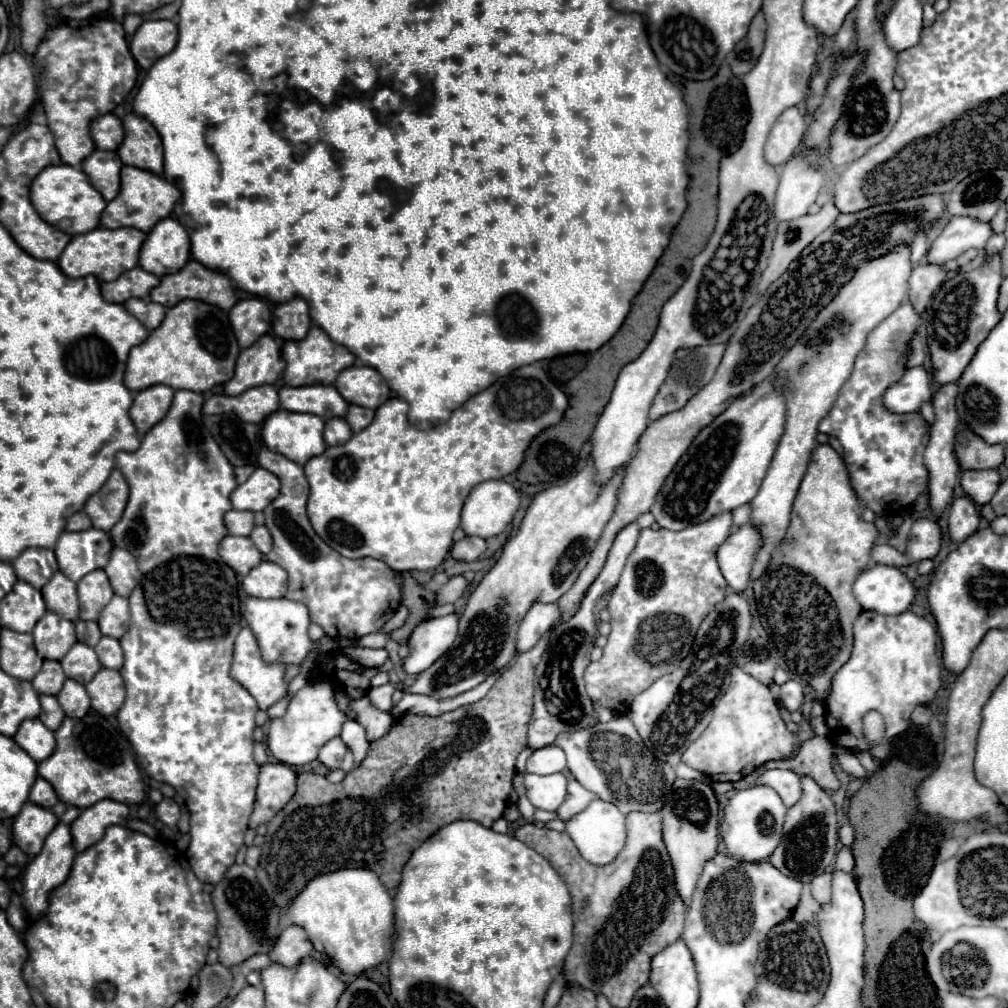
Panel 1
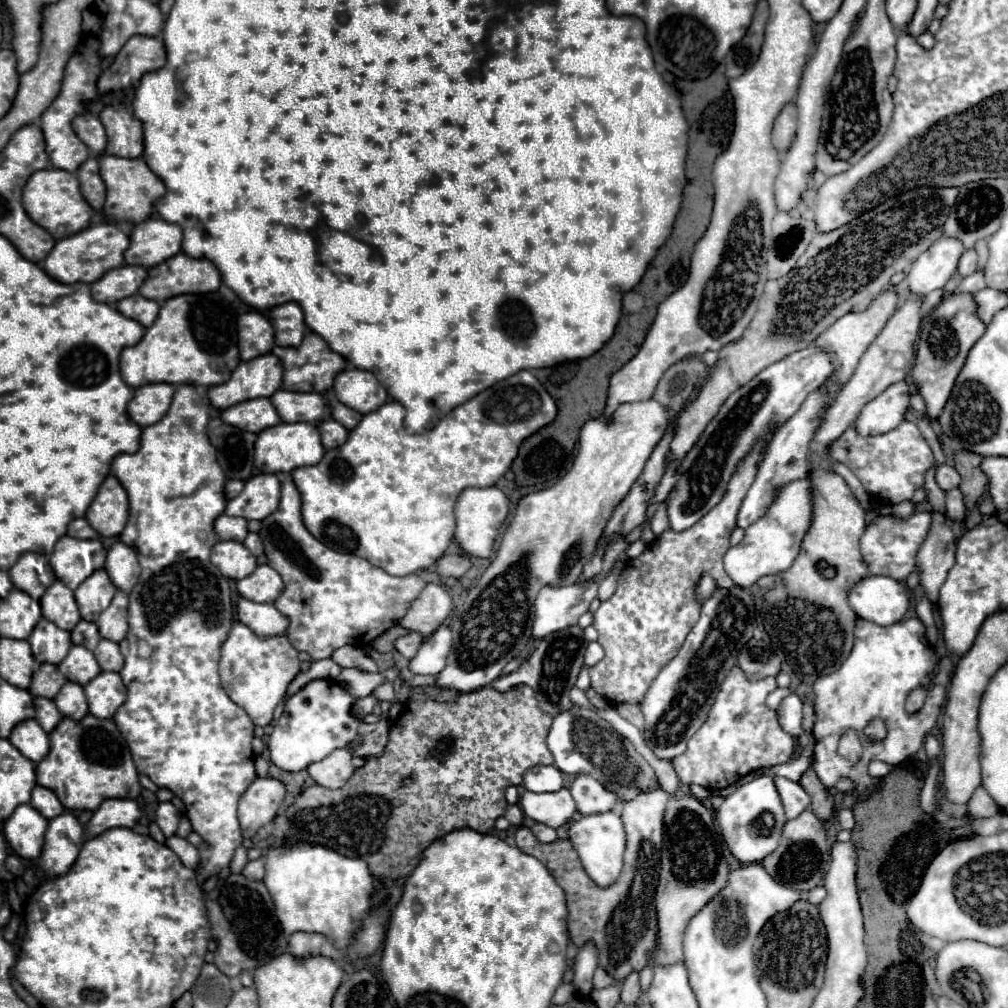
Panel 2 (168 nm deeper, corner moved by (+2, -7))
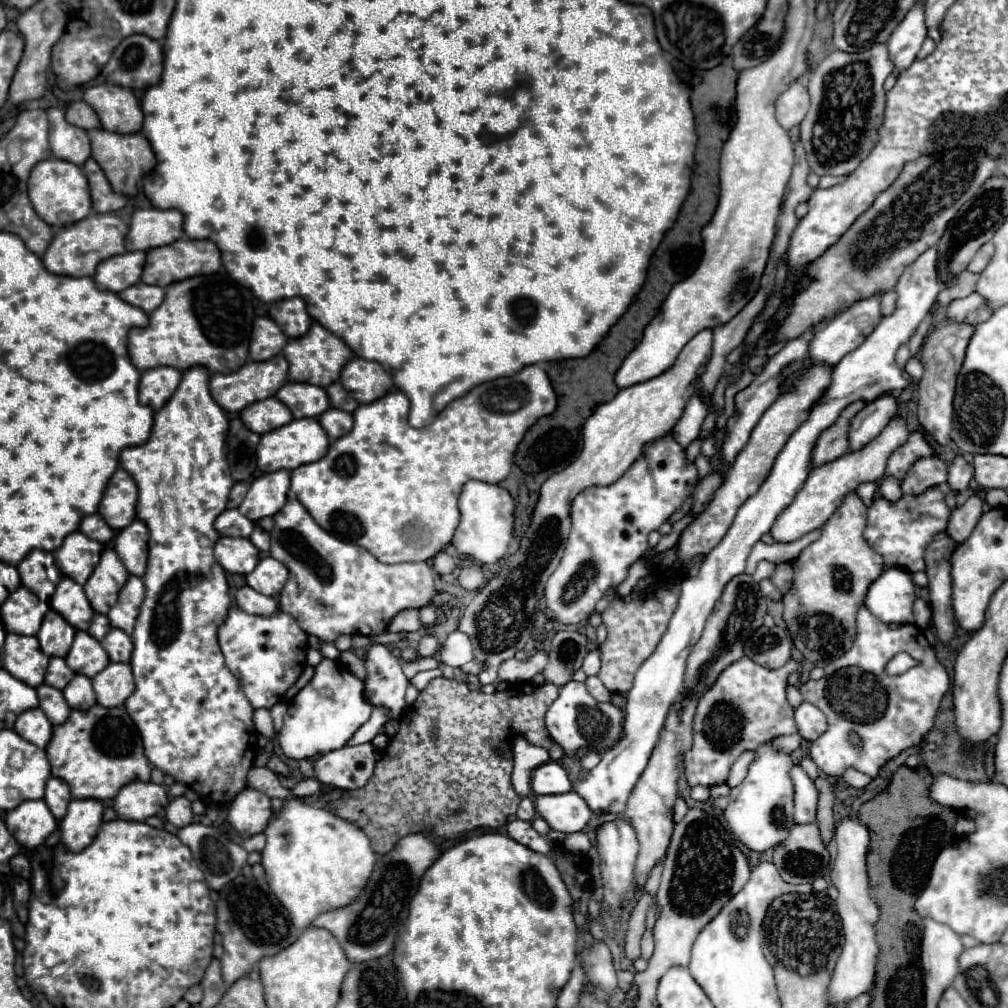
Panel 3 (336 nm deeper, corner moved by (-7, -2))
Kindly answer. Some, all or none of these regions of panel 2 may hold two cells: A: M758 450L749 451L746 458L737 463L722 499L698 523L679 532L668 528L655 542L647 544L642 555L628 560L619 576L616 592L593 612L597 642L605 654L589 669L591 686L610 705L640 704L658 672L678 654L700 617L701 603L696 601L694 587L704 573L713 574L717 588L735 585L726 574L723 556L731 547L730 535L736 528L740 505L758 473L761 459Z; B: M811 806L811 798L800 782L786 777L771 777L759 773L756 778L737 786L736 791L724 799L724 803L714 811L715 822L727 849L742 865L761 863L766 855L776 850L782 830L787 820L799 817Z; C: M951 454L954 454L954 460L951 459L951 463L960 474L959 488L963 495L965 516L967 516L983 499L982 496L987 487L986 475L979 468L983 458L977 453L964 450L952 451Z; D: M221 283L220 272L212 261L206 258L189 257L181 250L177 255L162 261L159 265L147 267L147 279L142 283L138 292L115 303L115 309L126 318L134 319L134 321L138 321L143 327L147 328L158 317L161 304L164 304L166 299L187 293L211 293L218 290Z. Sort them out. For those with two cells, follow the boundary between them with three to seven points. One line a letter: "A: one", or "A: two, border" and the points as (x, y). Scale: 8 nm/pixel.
A: one
B: two, border (773, 778), (775, 789), (779, 794), (787, 819)
C: one
D: two, border (137, 292), (147, 298), (156, 300), (160, 304)

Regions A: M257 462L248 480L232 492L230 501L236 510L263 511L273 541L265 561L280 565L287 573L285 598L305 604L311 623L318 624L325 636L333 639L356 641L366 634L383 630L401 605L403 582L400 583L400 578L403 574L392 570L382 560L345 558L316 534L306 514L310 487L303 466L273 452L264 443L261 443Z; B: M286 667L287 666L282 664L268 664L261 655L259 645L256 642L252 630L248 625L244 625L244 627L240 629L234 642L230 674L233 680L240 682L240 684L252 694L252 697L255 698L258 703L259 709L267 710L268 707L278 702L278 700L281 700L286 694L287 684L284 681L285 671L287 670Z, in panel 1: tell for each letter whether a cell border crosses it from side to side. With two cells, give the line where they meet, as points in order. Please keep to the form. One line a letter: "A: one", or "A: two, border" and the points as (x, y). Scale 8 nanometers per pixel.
A: two, border (258, 465), (267, 468), (279, 481), (278, 494), (262, 510)
B: one

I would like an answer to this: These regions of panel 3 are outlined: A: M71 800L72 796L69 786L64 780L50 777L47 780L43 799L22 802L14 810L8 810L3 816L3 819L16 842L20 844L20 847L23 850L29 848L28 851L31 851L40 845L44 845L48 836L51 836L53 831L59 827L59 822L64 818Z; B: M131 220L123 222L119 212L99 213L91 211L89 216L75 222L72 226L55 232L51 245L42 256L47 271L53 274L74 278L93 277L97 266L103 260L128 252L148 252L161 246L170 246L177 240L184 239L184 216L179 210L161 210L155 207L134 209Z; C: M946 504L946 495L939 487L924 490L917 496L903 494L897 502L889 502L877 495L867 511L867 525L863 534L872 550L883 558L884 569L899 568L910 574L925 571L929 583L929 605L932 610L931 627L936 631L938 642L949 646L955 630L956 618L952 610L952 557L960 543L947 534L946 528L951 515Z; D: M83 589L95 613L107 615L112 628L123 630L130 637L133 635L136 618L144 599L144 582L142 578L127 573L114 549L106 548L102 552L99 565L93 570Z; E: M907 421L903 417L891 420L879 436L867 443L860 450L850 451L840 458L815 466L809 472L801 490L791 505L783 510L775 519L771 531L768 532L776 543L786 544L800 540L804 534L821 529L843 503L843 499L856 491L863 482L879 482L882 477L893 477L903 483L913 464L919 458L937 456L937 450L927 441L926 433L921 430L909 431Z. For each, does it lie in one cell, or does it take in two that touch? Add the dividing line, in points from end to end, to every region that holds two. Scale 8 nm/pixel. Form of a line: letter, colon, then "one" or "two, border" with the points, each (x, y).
A: two, border (42, 800), (45, 802), (47, 809), (59, 821)
B: two, border (128, 221), (129, 227), (124, 237), (124, 247), (126, 250)
C: two, border (945, 531), (939, 531), (926, 546), (923, 553), (924, 570)
D: two, border (129, 574), (118, 591), (116, 601), (107, 614)
E: two, border (910, 432), (906, 439), (888, 456), (884, 476)

